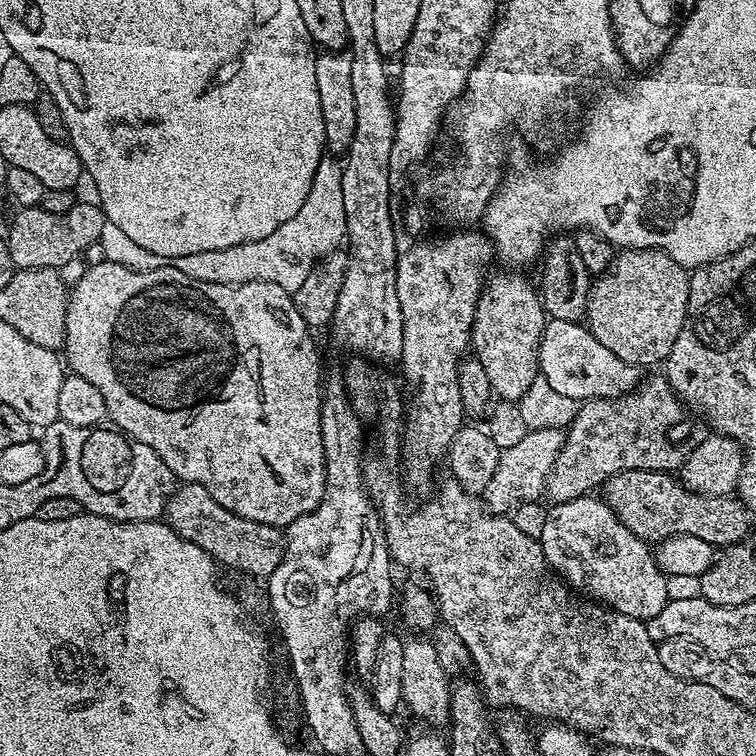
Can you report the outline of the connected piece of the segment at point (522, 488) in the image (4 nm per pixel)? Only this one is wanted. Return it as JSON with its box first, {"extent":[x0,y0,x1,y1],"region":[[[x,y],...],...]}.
{"extent":[482,428,566,514],"region":[[[563,428],[528,430],[514,446],[503,449],[498,466],[482,493],[485,508],[497,514],[511,514],[520,504],[531,504],[545,495],[544,487],[552,473],[554,462],[564,445],[566,432]]]}

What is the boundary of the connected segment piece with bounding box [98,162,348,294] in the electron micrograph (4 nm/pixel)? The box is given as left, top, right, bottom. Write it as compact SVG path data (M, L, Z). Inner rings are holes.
M317 163L316 173L310 182L314 192L308 192L306 202L302 202L298 214L290 218L290 222L282 222L274 234L266 234L266 238L258 238L258 242L246 242L238 246L226 246L226 250L206 250L202 254L186 254L168 261L162 254L150 254L150 250L142 250L119 226L105 223L98 241L103 259L113 260L122 266L132 268L135 272L145 272L155 268L171 267L182 270L190 278L198 278L198 282L218 282L219 284L245 284L261 280L262 282L278 282L287 292L295 294L298 286L306 282L306 274L315 268L325 256L335 253L336 248L345 243L346 210L342 206L342 184L340 168L336 163Z

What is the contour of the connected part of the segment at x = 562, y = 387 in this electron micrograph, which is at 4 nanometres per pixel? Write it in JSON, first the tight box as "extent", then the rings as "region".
{"extent":[540,319,641,402],"region":[[[549,319],[544,326],[544,333],[540,339],[540,375],[558,390],[558,394],[566,394],[566,398],[574,398],[577,402],[585,400],[597,400],[598,398],[618,398],[627,392],[636,389],[636,385],[641,383],[641,369],[630,362],[622,362],[618,354],[613,354],[611,350],[606,350],[598,338],[580,322],[562,322],[561,320]]]}

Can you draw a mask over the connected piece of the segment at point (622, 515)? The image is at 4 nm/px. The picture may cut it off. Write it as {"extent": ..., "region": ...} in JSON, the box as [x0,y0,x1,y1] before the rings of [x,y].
{"extent":[602,470,754,546],"region":[[[626,470],[622,474],[614,474],[609,480],[602,485],[602,499],[605,500],[610,508],[614,510],[616,517],[624,523],[626,530],[630,530],[639,540],[645,542],[659,542],[670,538],[671,536],[693,536],[694,538],[702,538],[702,542],[710,542],[713,546],[731,546],[738,544],[749,539],[748,531],[752,528],[752,520],[754,520],[753,513],[749,512],[743,500],[737,498],[735,495],[730,496],[711,496],[710,494],[698,494],[694,490],[689,488],[682,483],[673,473],[671,472],[651,472],[650,470]]]}

